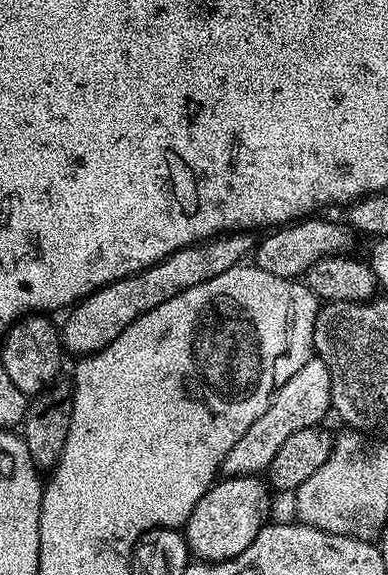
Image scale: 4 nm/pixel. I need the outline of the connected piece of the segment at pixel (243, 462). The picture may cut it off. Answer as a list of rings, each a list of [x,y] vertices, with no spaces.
[[[318,357],[310,358],[298,373],[294,373],[290,378],[283,380],[272,393],[272,399],[268,407],[234,441],[230,453],[220,462],[220,471],[225,476],[234,475],[255,475],[267,472],[270,461],[274,461],[274,453],[282,449],[283,443],[286,442],[293,433],[298,433],[307,427],[314,427],[323,424],[323,419],[330,415],[332,411],[332,382],[330,381],[330,369],[324,365],[324,362]]]

